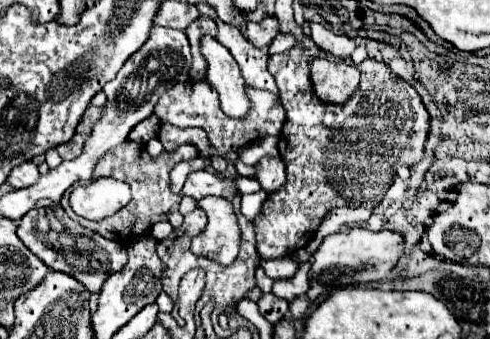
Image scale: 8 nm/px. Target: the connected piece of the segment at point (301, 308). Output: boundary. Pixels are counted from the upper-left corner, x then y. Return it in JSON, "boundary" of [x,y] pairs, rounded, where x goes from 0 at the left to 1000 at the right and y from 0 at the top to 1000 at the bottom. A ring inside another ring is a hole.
{"boundary":[[[612,870],[604,876],[596,894],[592,894],[592,923],[600,941],[616,941],[624,923],[629,923],[629,906],[633,906],[633,888],[624,870]]]}

